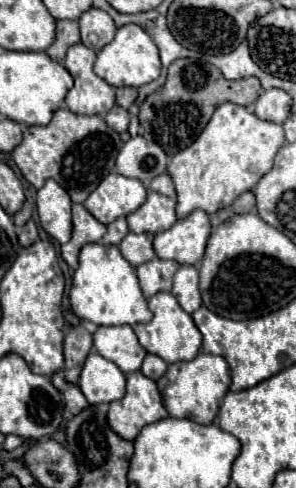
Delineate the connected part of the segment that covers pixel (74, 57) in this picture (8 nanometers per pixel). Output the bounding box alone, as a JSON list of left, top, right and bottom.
[65,43,115,115]

